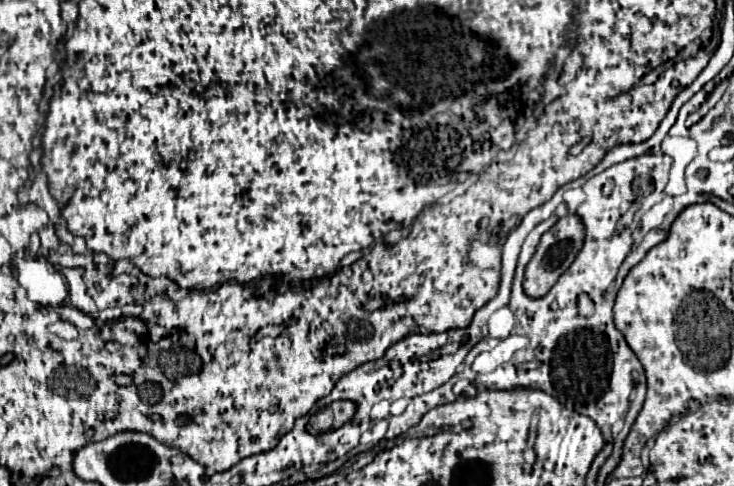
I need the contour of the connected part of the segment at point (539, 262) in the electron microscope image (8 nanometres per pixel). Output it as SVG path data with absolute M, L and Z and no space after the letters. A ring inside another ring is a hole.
M577 215L561 217L547 233L543 233L543 237L537 245L537 251L525 269L525 281L523 281L525 293L533 295L533 297L545 295L553 287L553 283L557 283L559 275L569 269L569 265L573 263L573 259L577 257L577 253L583 247L583 239L585 239L585 227Z

